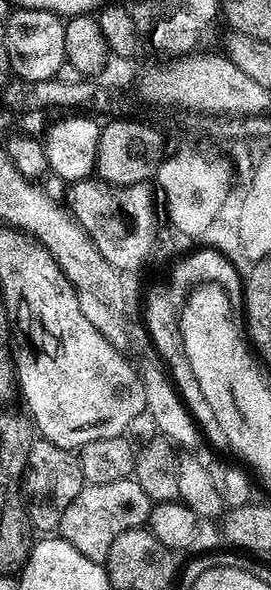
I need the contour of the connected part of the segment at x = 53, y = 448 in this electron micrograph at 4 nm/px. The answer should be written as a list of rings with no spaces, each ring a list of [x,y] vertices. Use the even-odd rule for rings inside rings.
[[[40,437],[34,438],[29,445],[25,472],[19,480],[19,503],[28,526],[30,523],[35,530],[41,531],[37,533],[56,532],[61,526],[67,505],[71,505],[71,501],[79,497],[84,486],[86,481],[81,472],[81,464],[70,448],[60,447]]]

